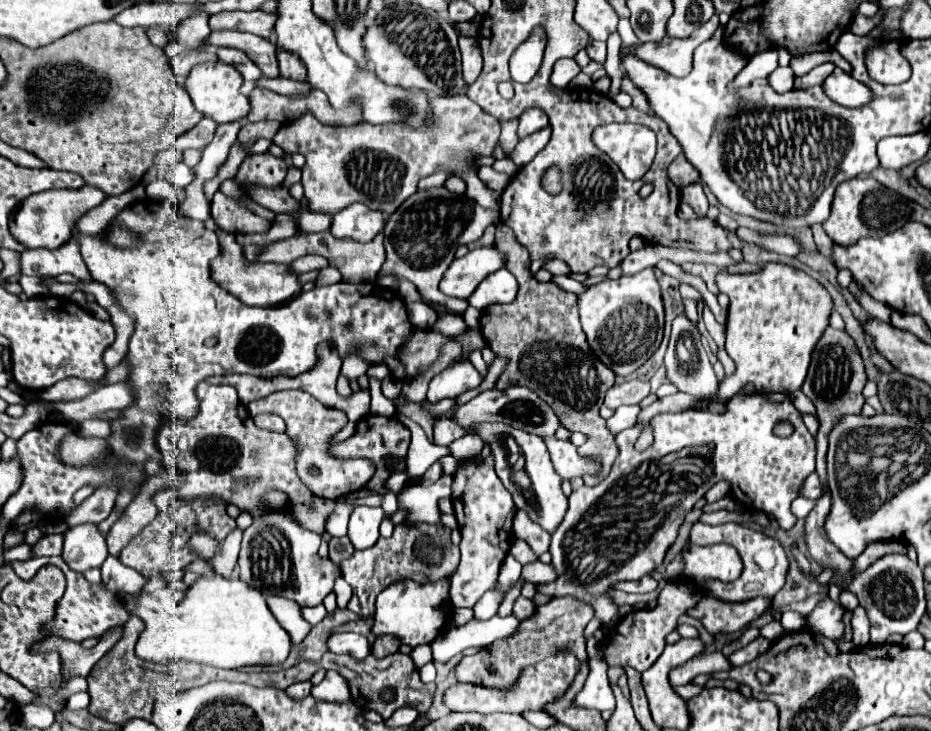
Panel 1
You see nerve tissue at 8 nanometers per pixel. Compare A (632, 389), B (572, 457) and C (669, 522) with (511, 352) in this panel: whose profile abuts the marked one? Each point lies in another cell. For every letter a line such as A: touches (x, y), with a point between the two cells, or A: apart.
A: touches (607, 390)
B: touches (591, 459)
C: touches (610, 467)

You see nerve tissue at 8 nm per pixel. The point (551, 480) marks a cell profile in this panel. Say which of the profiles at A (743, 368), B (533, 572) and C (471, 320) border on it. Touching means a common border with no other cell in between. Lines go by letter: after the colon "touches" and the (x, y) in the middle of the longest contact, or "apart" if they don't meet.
A: apart
B: apart
C: apart

